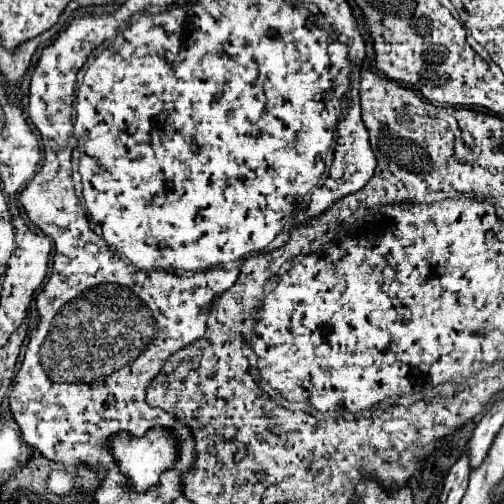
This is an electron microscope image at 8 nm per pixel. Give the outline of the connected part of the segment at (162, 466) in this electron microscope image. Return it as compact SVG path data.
M161 427L151 429L149 435L145 435L141 439L135 439L135 437L129 437L127 433L123 433L123 435L113 437L113 455L115 455L115 461L119 463L121 471L129 477L131 487L135 491L143 493L149 487L155 487L159 483L159 475L173 465L173 459L177 457L177 441L173 439L173 435L167 429L161 429Z

